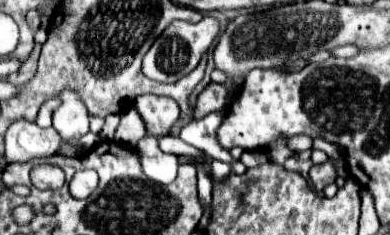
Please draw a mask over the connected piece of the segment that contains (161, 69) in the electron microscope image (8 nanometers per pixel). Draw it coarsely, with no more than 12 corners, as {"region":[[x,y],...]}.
{"region":[[176,20],[146,52],[142,72],[178,82],[214,46],[220,22]]}

